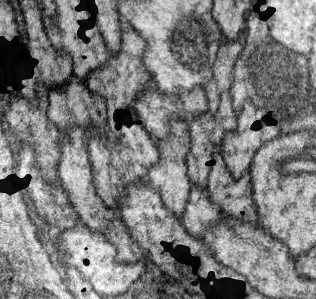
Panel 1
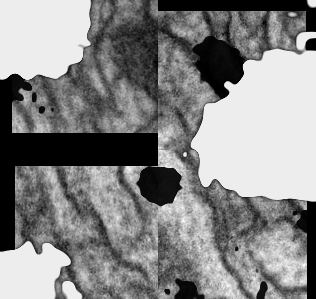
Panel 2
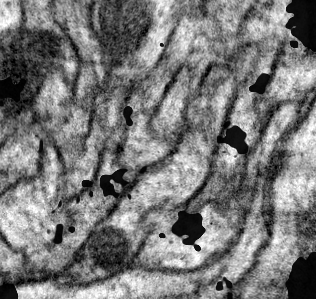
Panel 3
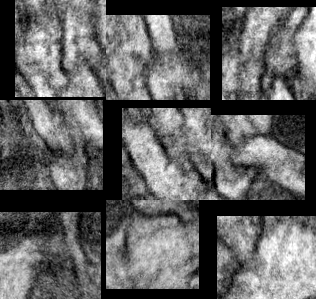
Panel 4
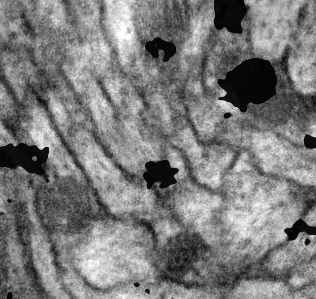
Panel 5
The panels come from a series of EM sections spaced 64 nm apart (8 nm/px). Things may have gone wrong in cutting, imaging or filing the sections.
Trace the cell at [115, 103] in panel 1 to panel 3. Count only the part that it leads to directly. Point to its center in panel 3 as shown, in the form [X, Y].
[194, 40]

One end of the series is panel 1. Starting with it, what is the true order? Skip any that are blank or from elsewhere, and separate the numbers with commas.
1, 2, 3, 5, 4

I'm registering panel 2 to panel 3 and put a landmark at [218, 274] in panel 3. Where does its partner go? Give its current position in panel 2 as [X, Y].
[270, 297]

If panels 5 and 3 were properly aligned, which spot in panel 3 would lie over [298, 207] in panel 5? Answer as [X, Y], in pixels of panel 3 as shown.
[3, 216]

